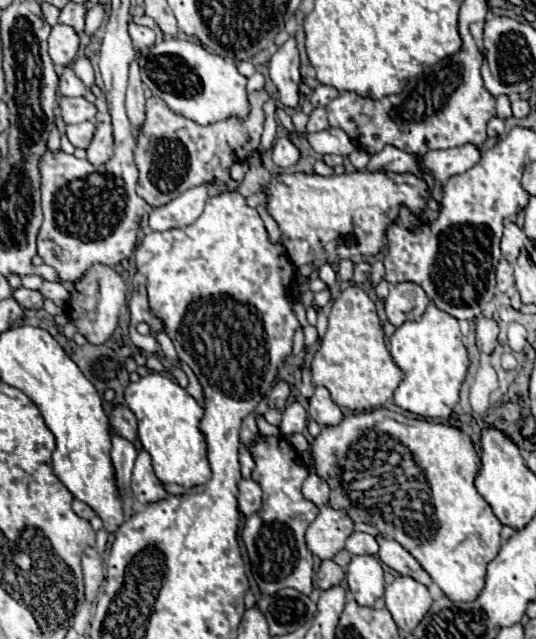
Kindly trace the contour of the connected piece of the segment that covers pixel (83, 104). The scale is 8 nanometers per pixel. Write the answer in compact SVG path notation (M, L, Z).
M60 98L60 112L66 124L78 124L84 120L94 120L96 106L86 98Z

